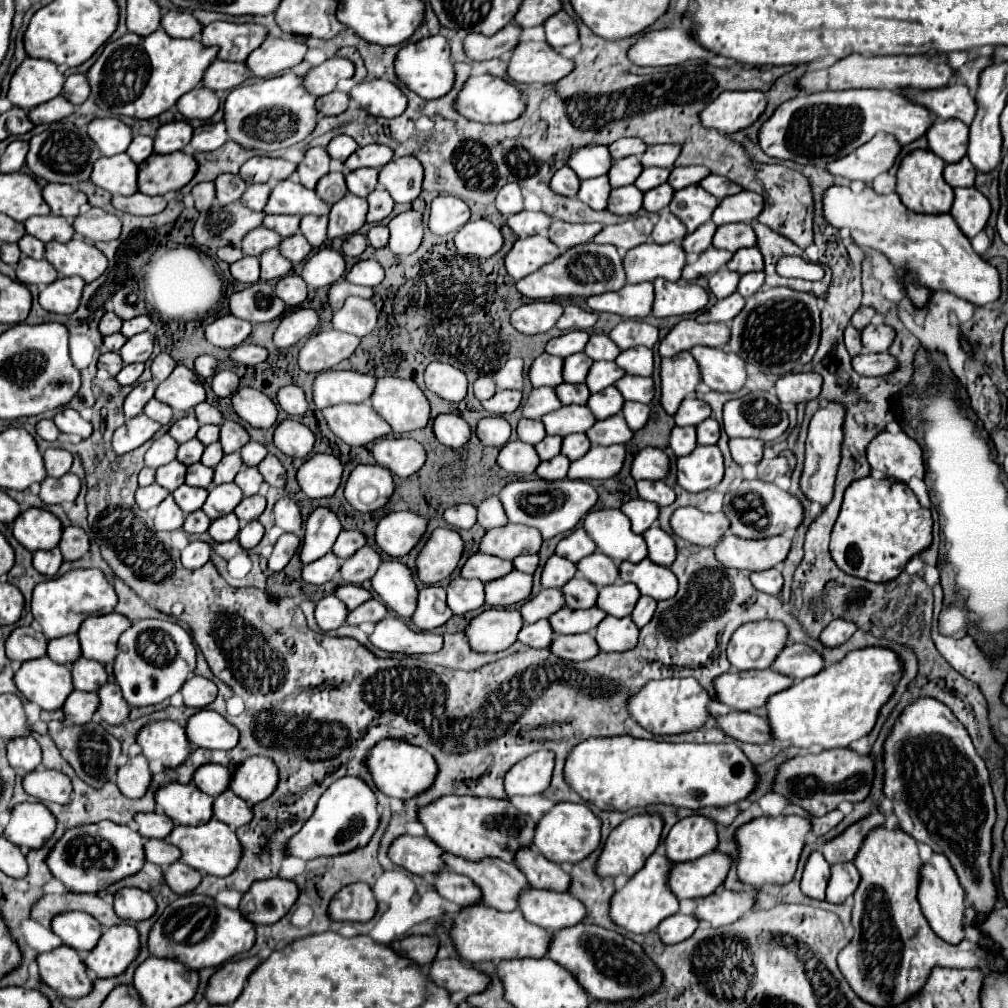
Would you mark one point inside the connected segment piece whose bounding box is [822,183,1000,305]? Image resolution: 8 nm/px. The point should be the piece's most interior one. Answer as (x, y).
(930, 248)

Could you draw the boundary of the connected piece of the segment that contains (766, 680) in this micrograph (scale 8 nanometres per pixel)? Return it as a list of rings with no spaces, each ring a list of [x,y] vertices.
[[[772,669],[724,673],[714,679],[714,691],[720,703],[736,711],[760,711],[766,699],[792,685],[792,679]]]

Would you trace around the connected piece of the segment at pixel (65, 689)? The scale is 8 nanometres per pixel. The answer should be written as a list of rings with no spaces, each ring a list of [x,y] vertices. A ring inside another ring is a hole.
[[[48,657],[22,663],[14,673],[14,683],[26,699],[38,703],[48,711],[60,709],[74,689],[70,669],[66,665],[50,661]]]

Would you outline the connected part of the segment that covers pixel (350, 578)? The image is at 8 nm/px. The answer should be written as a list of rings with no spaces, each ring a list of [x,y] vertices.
[[[364,545],[364,547],[360,547],[360,551],[350,555],[350,559],[342,561],[338,573],[346,583],[360,585],[360,583],[368,581],[376,573],[378,567],[380,567],[378,551],[368,547],[368,545]]]

